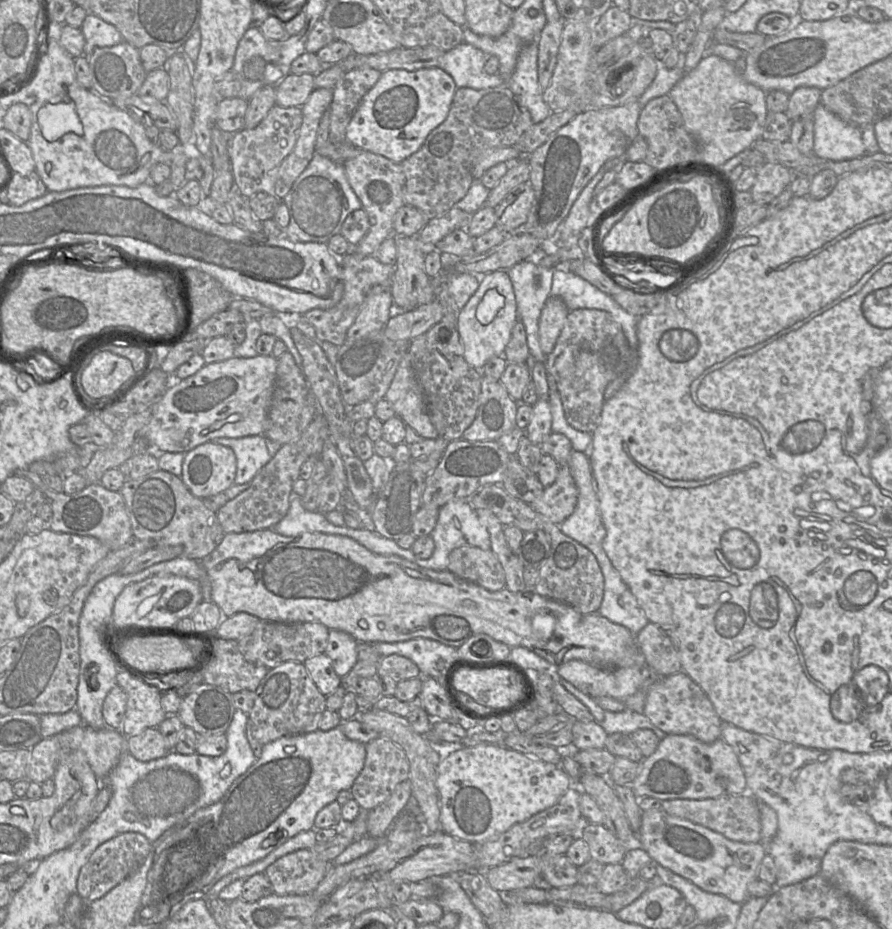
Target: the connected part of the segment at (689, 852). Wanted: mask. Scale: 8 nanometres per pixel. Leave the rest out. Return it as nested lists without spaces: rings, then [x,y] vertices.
[[[663,810],[642,813],[637,845],[649,854],[653,862],[686,878],[706,892],[723,895],[739,904],[750,898],[749,885],[758,879],[758,869],[767,855],[766,847],[760,842],[730,840],[718,832],[671,816]]]

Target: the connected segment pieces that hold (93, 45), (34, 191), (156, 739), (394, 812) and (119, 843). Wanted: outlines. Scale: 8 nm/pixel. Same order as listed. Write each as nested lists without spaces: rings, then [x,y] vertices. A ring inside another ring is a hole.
[[[88,13],[80,29],[85,38],[83,54],[91,56],[96,48],[115,46],[123,41],[119,30],[93,13]]]
[[[35,170],[27,175],[13,174],[5,190],[9,204],[13,206],[21,206],[47,193],[46,186]]]
[[[147,728],[139,735],[126,737],[126,750],[139,761],[161,758],[170,751],[157,728]]]
[[[407,779],[395,787],[385,802],[368,812],[368,835],[375,839],[383,839],[411,799],[411,781]]]
[[[125,832],[104,842],[81,868],[77,880],[77,893],[87,903],[103,897],[142,866],[151,847],[152,843],[137,832]]]

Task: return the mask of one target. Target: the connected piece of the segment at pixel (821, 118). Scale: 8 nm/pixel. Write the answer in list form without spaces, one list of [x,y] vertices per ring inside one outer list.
[[[819,103],[813,113],[814,148],[819,158],[844,161],[864,156],[862,129],[850,125]]]

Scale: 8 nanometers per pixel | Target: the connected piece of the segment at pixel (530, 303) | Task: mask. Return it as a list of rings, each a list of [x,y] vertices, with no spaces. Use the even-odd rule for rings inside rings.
[[[536,259],[521,261],[506,270],[513,285],[518,318],[526,330],[530,354],[535,361],[544,363],[547,355],[540,346],[538,323],[550,296],[553,270],[540,266]]]

